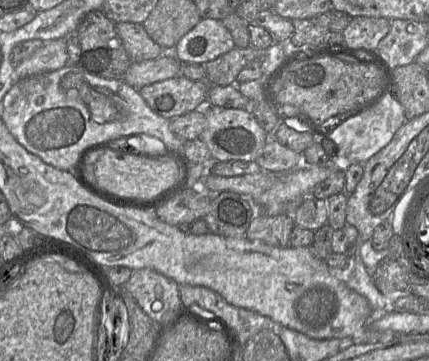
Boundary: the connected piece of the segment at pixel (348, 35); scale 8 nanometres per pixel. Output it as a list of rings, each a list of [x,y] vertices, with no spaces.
[[[352,17],[342,31],[345,46],[355,51],[374,51],[390,30],[391,20],[381,17]]]

